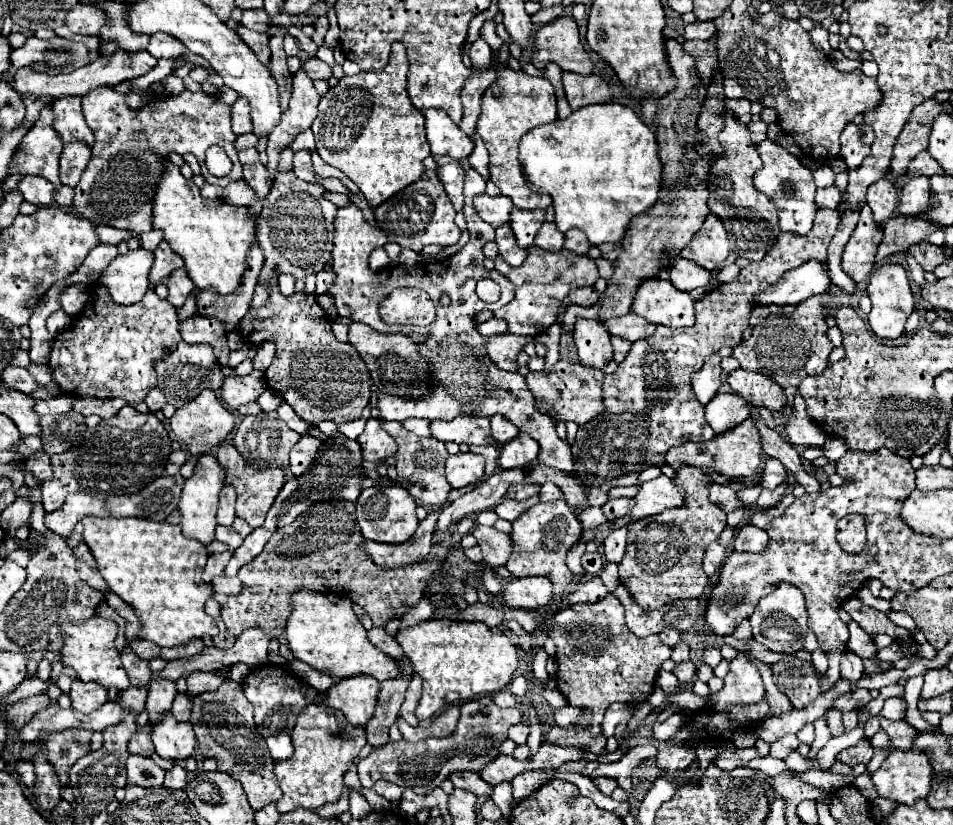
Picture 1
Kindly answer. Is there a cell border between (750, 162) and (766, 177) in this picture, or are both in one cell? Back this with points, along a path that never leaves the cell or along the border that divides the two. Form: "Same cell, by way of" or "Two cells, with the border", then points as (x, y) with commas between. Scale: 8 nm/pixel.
Two cells, with the border (757, 147), (760, 159), (763, 161), (763, 167), (755, 174), (753, 182), (757, 190), (760, 190), (774, 202), (781, 232)

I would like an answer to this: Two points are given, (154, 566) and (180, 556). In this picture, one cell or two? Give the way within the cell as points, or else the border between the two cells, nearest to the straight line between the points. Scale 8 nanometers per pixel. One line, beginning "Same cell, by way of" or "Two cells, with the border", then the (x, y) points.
Same cell, by way of (181, 557)

